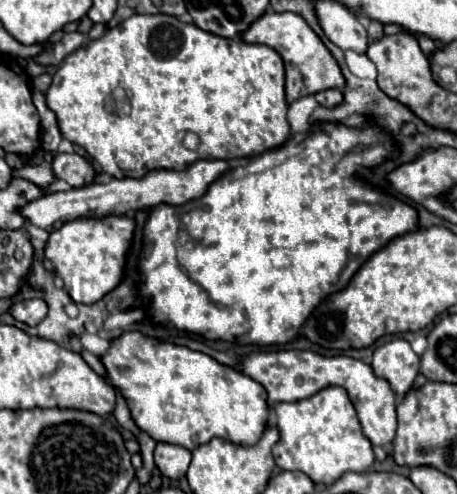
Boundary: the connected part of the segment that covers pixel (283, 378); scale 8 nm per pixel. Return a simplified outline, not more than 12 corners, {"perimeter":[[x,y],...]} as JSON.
{"perimeter":[[311,350],[249,354],[269,406],[343,386],[363,436],[389,446],[395,394],[369,364]]}

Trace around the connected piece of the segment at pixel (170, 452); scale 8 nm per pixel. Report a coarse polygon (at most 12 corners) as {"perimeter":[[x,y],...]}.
{"perimeter":[[157,442],[155,464],[167,478],[181,478],[191,452]]}

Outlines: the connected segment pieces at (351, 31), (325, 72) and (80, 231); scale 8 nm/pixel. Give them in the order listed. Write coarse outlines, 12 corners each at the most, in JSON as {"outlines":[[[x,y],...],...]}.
{"outlines":[[[315,2],[319,24],[341,50],[365,54],[365,26],[339,2]],[[293,12],[241,34],[277,50],[287,102],[345,88],[337,60]],[[133,218],[65,222],[45,258],[73,302],[121,282]]]}

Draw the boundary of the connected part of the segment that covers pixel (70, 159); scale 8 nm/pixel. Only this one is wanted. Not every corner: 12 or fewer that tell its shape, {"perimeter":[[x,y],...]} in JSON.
{"perimeter":[[55,152],[51,170],[73,188],[91,184],[95,168],[75,152]]}

